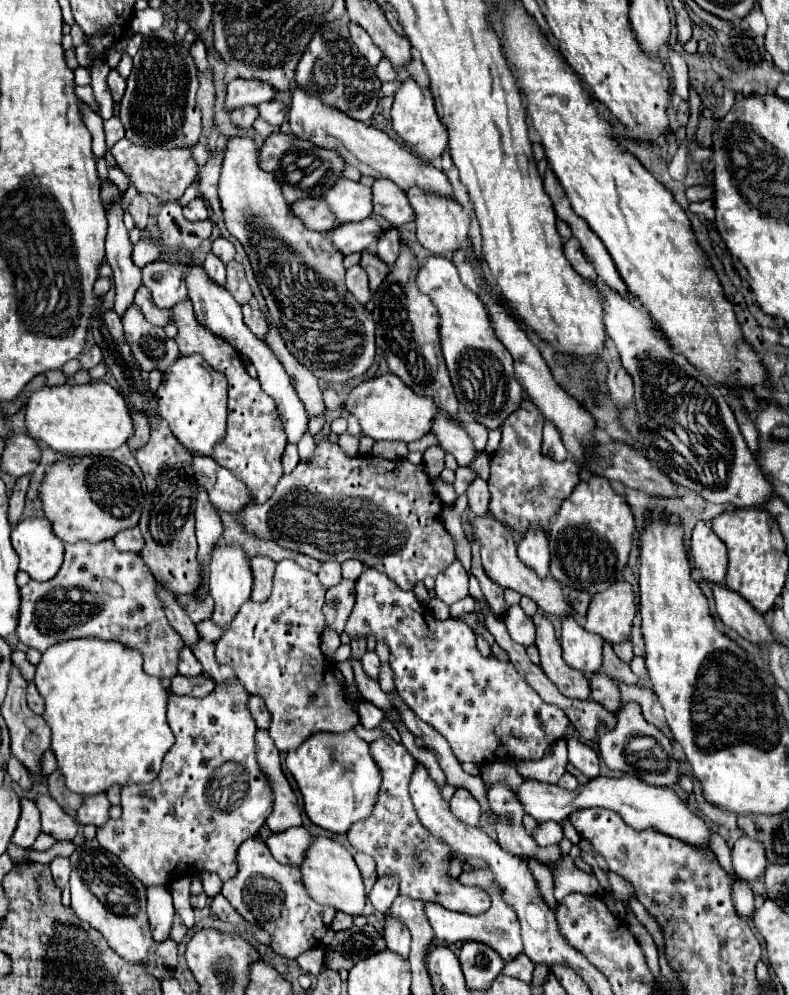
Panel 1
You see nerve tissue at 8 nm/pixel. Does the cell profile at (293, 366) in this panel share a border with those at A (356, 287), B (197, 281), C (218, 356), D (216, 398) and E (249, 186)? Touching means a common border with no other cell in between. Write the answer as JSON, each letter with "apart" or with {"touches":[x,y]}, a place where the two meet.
{"A":"apart","B":{"touches":[289,378]},"C":"apart","D":"apart","E":{"touches":[293,355]}}

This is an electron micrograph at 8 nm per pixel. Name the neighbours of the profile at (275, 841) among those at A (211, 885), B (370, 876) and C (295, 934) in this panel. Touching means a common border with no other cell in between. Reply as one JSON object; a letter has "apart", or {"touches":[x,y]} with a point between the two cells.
{"A":"apart","B":"apart","C":{"touches":[278,860]}}

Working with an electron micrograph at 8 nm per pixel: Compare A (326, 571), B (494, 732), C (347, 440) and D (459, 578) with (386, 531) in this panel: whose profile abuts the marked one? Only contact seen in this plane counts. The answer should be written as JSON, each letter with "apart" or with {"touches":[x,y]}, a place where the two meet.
{"A":{"touches":[331,560]},"B":{"touches":[388,577]},"C":{"touches":[345,451]},"D":{"touches":[446,568]}}

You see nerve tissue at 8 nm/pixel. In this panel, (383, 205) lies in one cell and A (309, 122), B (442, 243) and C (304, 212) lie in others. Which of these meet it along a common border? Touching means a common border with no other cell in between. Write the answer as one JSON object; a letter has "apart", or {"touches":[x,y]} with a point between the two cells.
{"A":{"touches":[393,182]},"B":{"touches":[411,206]},"C":"apart"}

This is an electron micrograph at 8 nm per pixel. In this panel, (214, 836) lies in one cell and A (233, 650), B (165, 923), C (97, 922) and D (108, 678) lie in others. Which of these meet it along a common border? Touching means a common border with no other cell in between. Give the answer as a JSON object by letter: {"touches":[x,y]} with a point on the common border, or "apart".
{"A":{"touches":[243,685]},"B":{"touches":[157,884]},"C":{"touches":[120,860]},"D":{"touches":[167,751]}}

